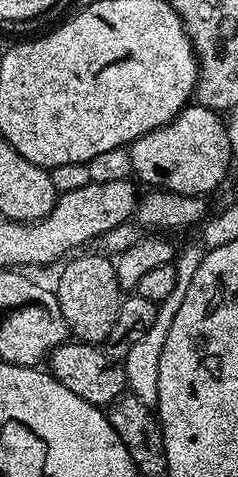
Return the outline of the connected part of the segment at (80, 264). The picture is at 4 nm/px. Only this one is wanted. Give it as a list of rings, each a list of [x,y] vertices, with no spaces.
[[[85,254],[74,255],[68,261],[70,264],[62,270],[61,277],[55,283],[57,301],[59,310],[63,310],[63,318],[67,318],[70,333],[82,344],[101,346],[111,334],[115,318],[119,318],[123,289],[117,277],[117,265],[108,255],[81,255]]]

